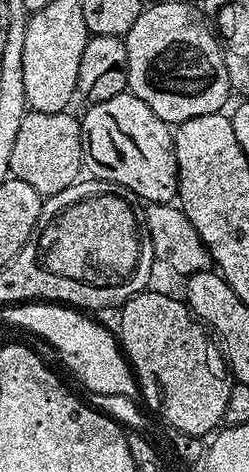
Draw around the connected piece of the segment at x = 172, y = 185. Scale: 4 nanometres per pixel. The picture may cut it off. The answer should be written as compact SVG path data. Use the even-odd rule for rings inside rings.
M129 91L94 102L90 108L81 117L86 172L94 180L112 181L133 191L140 202L161 205L174 202L179 192L179 164L172 126L153 115L151 108Z

